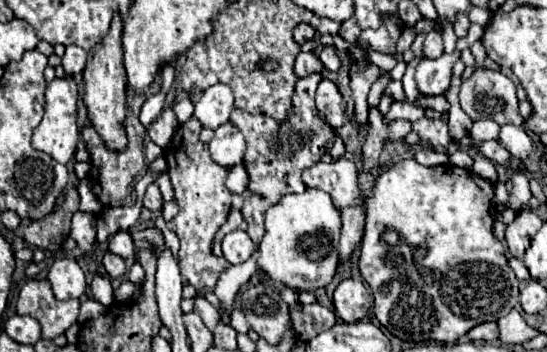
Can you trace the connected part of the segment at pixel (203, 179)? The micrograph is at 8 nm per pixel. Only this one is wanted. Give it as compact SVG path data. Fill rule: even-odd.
M192 116L186 124L182 124L176 130L164 154L168 162L168 174L174 186L174 196L178 198L180 204L178 216L166 222L166 226L180 238L178 266L180 266L182 282L192 284L198 294L212 292L218 282L218 276L230 266L230 262L224 256L216 256L212 252L212 240L220 230L220 226L226 222L230 214L230 200L232 200L232 194L224 186L228 170L212 162L208 146L204 146L198 138L200 130L202 124Z

